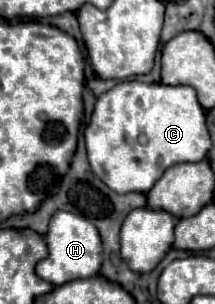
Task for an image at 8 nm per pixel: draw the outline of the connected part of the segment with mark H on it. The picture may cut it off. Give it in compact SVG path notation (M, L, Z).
M56 211L50 219L50 229L44 235L48 245L48 257L36 265L36 275L50 285L58 287L74 279L94 277L102 265L102 241L98 229L84 217L68 211Z

